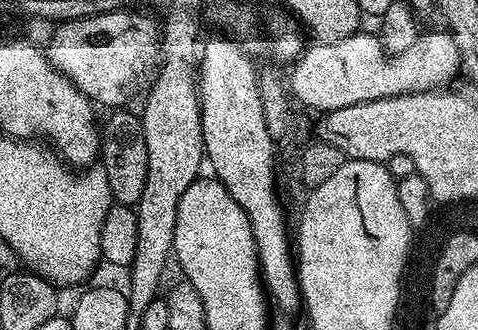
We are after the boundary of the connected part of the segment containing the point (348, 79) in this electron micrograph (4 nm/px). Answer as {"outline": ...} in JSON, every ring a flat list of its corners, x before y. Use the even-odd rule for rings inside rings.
{"outline":[[366,31,352,33,347,39,338,41,326,41,313,43,292,62,289,77,287,73,287,89,294,102,302,101,313,109,318,109,321,115,335,111,339,107,351,107,351,103,367,103,384,97,398,97,408,93,431,93,444,90,453,80,457,73,462,72,461,52,455,43,455,39,448,31,441,33,422,32,411,47,407,47,402,53,387,55,381,46,380,36,373,37]]}

